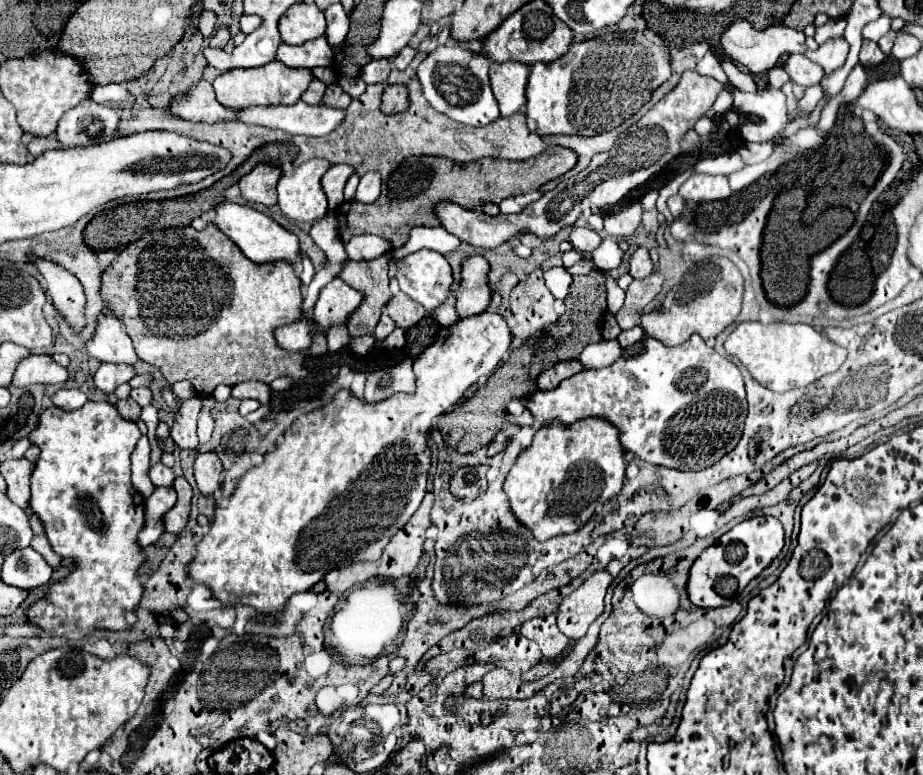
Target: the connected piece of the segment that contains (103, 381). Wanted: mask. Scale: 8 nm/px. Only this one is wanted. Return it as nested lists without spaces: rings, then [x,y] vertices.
[[[100,364],[100,368],[94,374],[94,384],[104,392],[114,392],[120,384],[130,382],[136,376],[136,370],[132,364]]]

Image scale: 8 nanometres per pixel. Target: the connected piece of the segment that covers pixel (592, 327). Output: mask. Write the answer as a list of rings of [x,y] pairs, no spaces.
[[[592,270],[586,276],[574,276],[570,284],[570,292],[564,300],[566,314],[558,318],[556,324],[536,332],[532,338],[528,338],[516,352],[510,352],[510,358],[500,366],[484,386],[476,390],[472,398],[468,398],[464,404],[448,412],[436,426],[442,432],[444,440],[450,442],[460,454],[474,452],[480,446],[486,446],[494,440],[494,436],[500,432],[504,420],[506,420],[506,404],[514,398],[520,398],[524,394],[534,392],[536,378],[542,370],[552,368],[554,364],[562,360],[578,358],[584,346],[600,342],[600,328],[602,318],[606,314],[606,284],[604,274],[600,270]]]

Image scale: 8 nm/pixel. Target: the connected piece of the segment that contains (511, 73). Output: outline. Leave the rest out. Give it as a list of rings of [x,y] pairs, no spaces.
[[[520,62],[490,64],[490,84],[502,116],[516,114],[526,104],[524,90],[526,90],[528,74],[530,74],[530,66]]]

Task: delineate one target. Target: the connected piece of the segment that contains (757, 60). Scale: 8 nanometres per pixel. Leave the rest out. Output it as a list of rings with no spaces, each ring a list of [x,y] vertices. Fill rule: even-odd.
[[[738,20],[738,22],[734,22],[722,34],[720,46],[722,46],[722,52],[730,60],[746,66],[752,74],[764,74],[766,70],[770,70],[778,62],[778,58],[782,54],[796,54],[796,52],[798,54],[804,54],[806,52],[804,38],[806,38],[804,32],[794,30],[794,28],[788,28],[784,24],[772,24],[772,26],[764,28],[764,30],[756,30],[756,28],[752,28],[752,24],[748,20]]]

